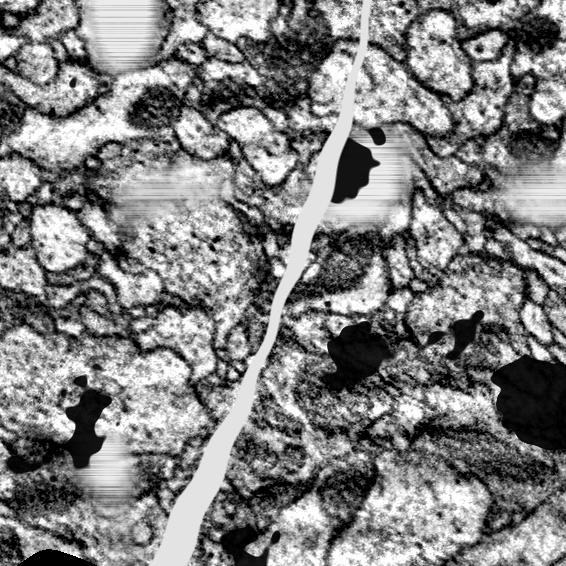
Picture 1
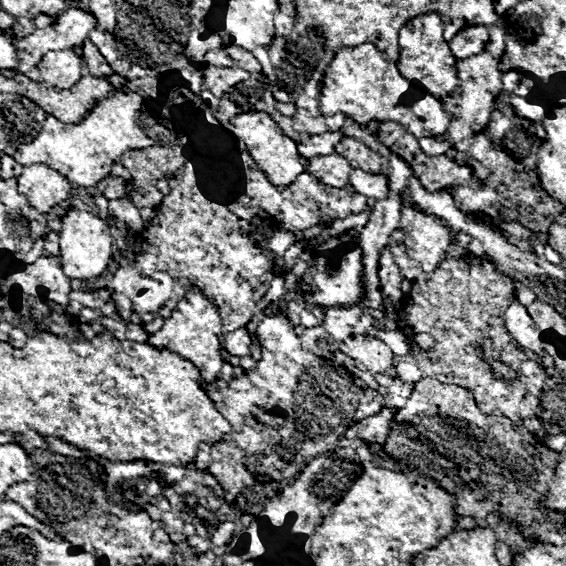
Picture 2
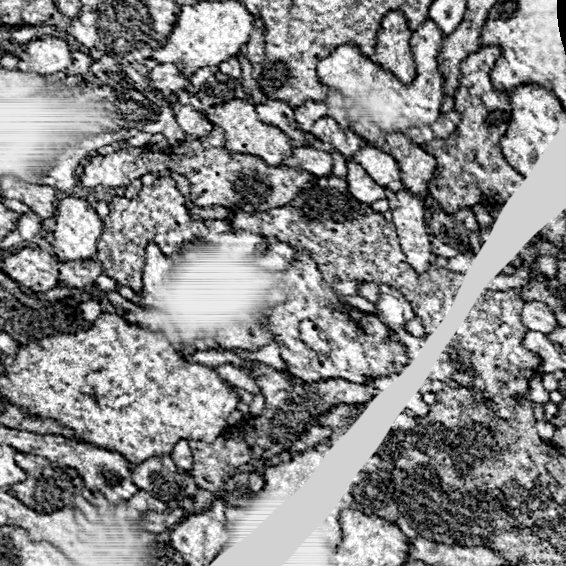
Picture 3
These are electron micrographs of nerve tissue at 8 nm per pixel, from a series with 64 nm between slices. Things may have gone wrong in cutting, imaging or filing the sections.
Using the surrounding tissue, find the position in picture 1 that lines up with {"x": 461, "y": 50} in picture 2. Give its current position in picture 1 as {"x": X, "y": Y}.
{"x": 473, "y": 54}

